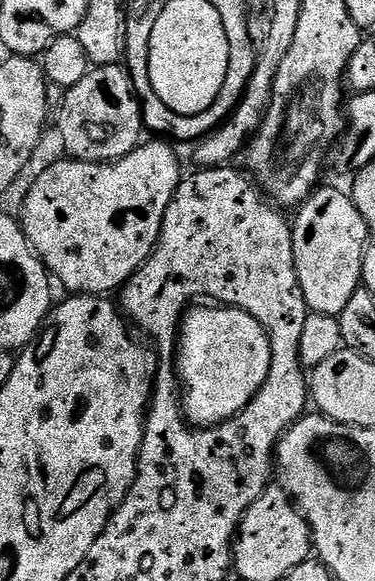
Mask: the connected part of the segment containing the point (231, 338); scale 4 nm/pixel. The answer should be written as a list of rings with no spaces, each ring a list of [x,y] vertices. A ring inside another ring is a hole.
[[[202,305],[191,306],[182,316],[182,325],[176,344],[176,350],[178,350],[176,370],[180,380],[182,414],[186,416],[187,424],[194,429],[214,427],[218,423],[223,423],[239,415],[264,385],[272,365],[270,338],[264,333],[264,329],[260,325],[260,321],[256,321],[256,317],[244,313],[239,307],[198,306]]]

